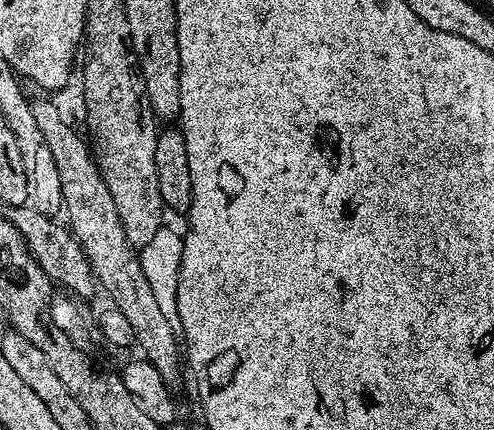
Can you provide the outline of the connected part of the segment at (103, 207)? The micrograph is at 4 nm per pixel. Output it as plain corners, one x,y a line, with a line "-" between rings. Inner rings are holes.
41,98
45,99
32,100
31,113
35,113
35,122
39,129
43,129
43,138
51,149
51,157
55,157
55,169
59,169
63,215
69,218
67,227
82,246
96,286
109,294
108,302
111,307
127,317
134,333
133,342
137,347
141,346
140,354
151,365
155,365
166,387
177,389
181,383
181,367
183,371
183,351
179,346
179,335
175,324
163,317
163,312
155,302
155,293
151,293
151,284
147,282
147,277
143,277
138,248
132,247
127,241
123,212
115,205
111,189
107,189
107,181
97,168
94,152
86,136
81,136
61,116
60,109
49,100
52,98

